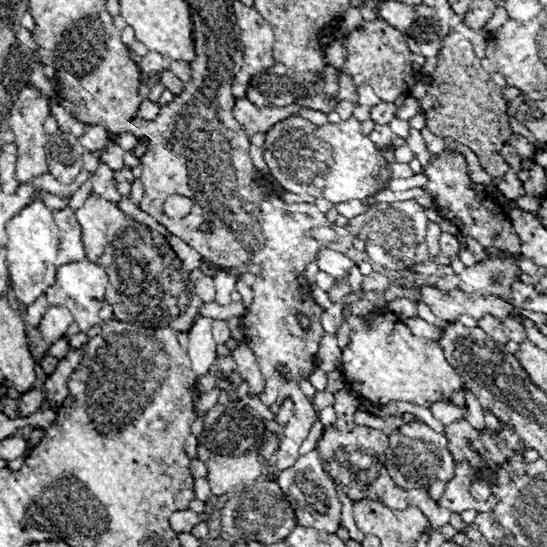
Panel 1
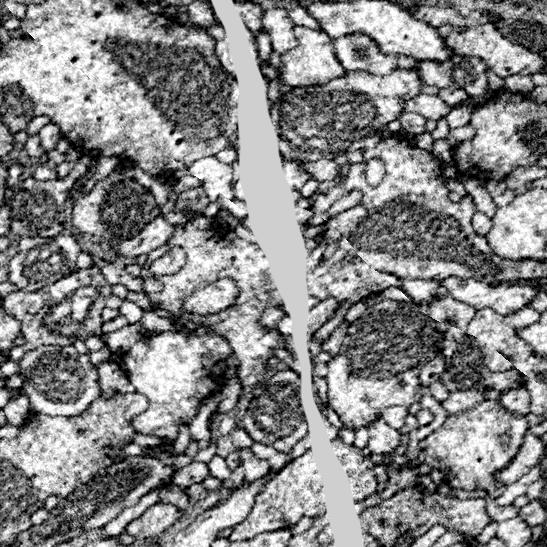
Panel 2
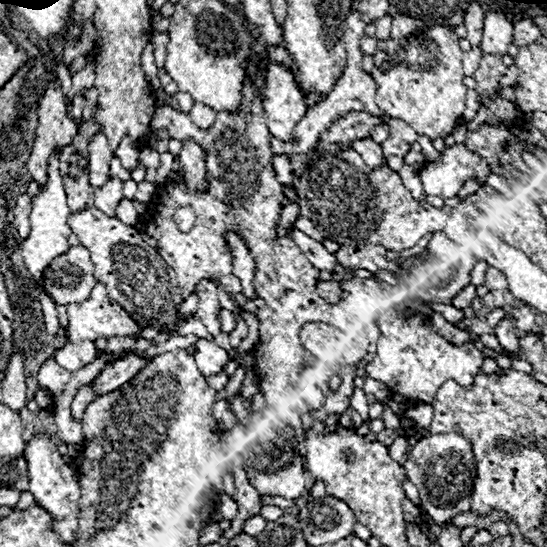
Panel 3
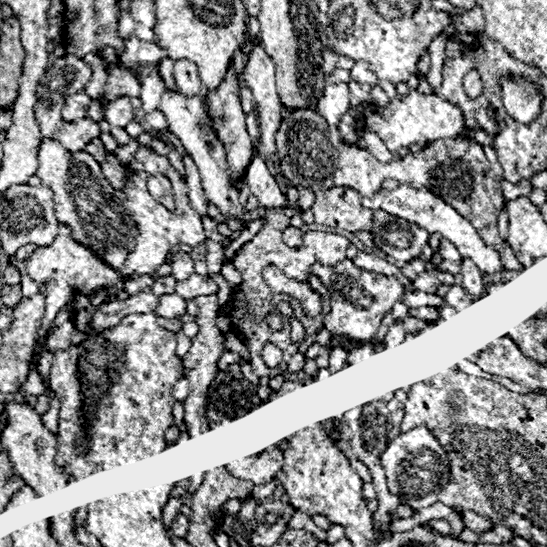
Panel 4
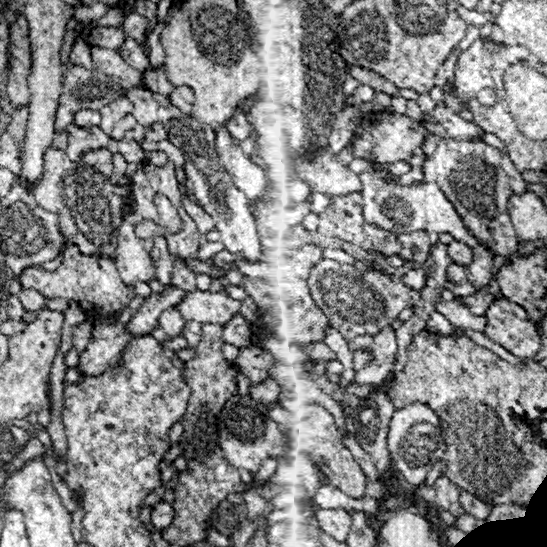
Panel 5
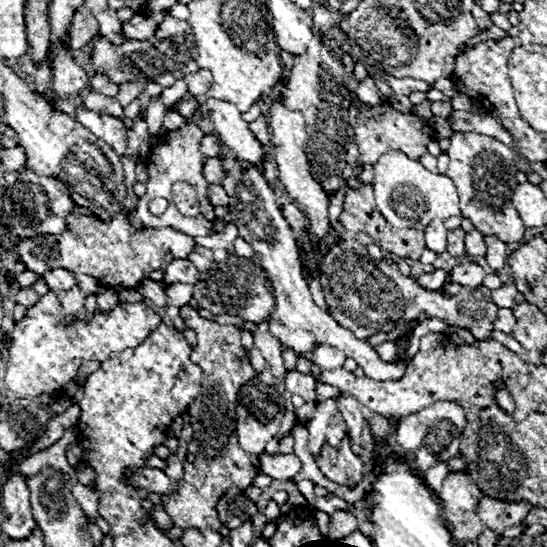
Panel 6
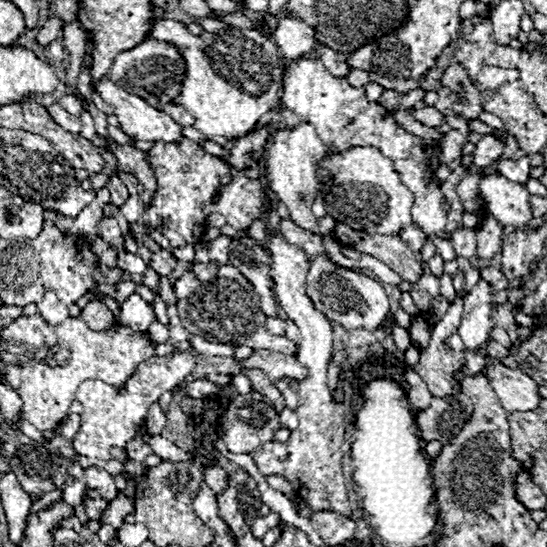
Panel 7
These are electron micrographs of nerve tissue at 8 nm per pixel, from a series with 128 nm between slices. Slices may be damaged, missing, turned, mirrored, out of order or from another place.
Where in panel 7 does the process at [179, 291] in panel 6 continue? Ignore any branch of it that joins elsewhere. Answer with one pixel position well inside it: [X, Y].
[138, 315]

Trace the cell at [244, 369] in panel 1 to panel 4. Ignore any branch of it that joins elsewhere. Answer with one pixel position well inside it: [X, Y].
[318, 480]

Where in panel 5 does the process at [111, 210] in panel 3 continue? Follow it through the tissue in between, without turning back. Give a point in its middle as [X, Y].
[81, 141]

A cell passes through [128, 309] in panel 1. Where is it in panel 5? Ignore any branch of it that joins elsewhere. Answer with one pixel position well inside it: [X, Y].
[89, 210]

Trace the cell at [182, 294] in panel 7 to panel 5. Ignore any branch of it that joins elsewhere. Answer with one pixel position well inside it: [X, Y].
[147, 320]

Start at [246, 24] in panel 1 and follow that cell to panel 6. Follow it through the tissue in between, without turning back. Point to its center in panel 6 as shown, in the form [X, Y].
[288, 127]

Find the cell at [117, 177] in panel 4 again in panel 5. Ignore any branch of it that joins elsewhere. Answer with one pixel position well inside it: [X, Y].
[120, 165]

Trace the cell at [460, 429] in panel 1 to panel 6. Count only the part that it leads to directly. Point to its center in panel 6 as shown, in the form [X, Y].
[536, 456]

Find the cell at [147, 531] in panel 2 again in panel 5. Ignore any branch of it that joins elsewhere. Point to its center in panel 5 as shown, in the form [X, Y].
[531, 282]

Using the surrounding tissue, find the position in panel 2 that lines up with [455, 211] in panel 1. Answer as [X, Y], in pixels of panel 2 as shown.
[286, 483]

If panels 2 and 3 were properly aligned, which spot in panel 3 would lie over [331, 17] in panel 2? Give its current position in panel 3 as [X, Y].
[53, 311]

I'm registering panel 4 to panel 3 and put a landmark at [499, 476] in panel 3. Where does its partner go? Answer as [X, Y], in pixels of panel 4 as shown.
[475, 470]

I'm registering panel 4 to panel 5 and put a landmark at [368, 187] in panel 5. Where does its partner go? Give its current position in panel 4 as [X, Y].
[360, 176]

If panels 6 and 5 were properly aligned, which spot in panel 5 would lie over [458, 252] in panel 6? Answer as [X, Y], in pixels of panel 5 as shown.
[443, 258]

